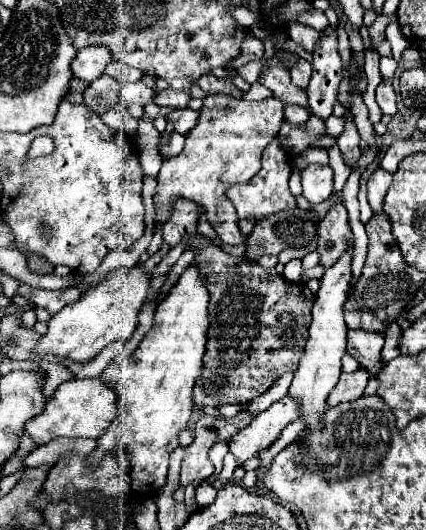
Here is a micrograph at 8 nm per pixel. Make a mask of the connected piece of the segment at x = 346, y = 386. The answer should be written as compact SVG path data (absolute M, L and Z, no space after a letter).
M357 370L351 374L343 372L337 386L327 396L327 406L337 406L341 402L351 402L351 400L361 398L363 390L367 386L367 378L369 378L369 374L365 370Z

